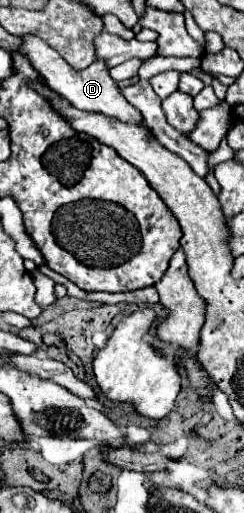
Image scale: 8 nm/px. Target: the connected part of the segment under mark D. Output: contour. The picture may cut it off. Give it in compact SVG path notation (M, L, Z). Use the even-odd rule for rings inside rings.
M34 35L20 37L18 53L30 61L30 65L38 71L38 77L50 89L54 89L56 93L66 97L74 107L78 107L82 111L112 115L112 117L118 117L120 121L126 121L126 123L142 123L144 125L140 111L134 109L132 105L128 105L128 101L124 101L124 97L120 95L116 81L110 77L108 69L104 67L104 61L94 61L88 69L80 69L80 71L72 69L52 47L48 47L44 41L40 41L40 37L34 37Z

